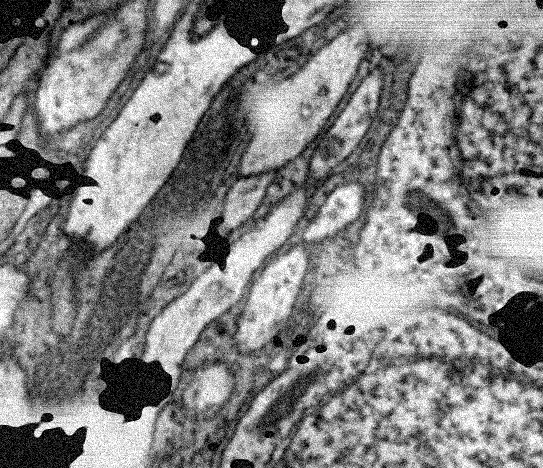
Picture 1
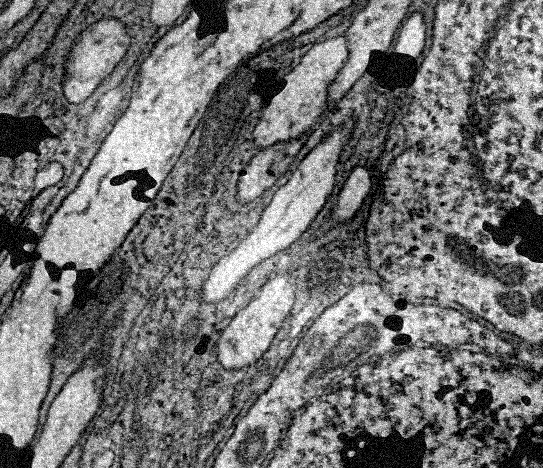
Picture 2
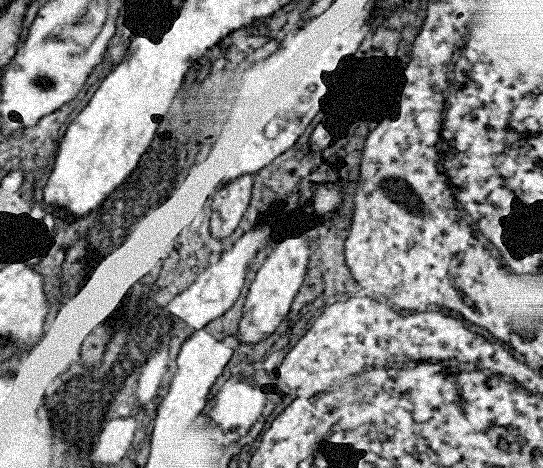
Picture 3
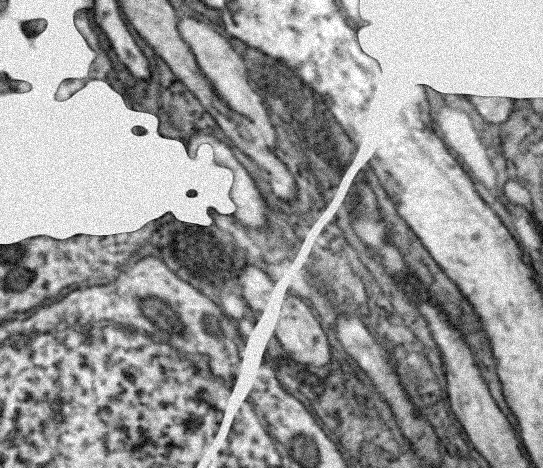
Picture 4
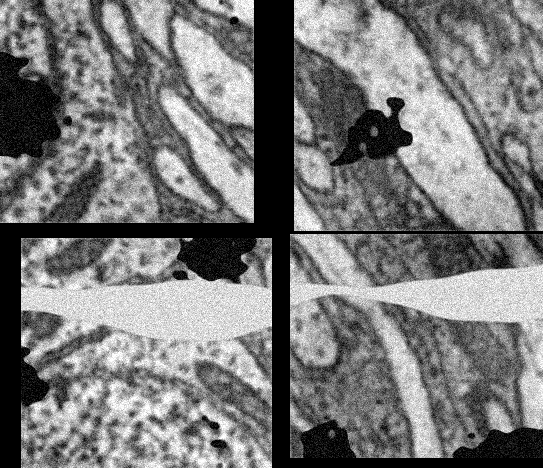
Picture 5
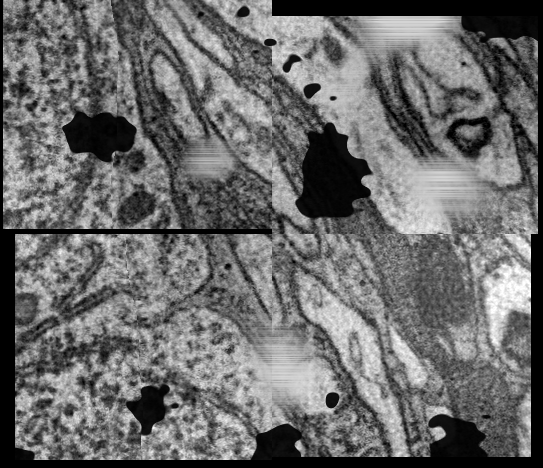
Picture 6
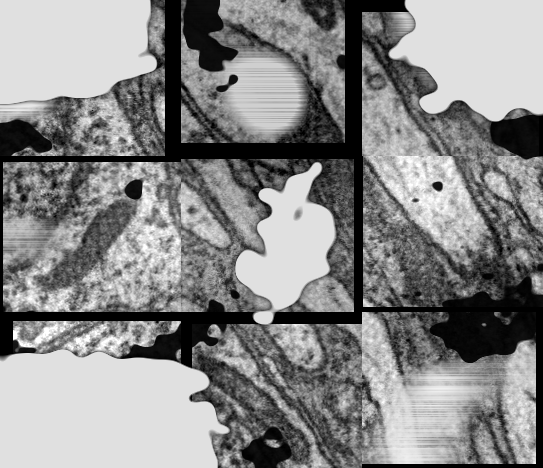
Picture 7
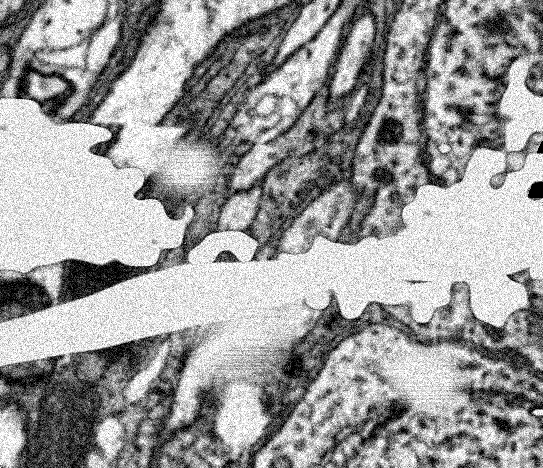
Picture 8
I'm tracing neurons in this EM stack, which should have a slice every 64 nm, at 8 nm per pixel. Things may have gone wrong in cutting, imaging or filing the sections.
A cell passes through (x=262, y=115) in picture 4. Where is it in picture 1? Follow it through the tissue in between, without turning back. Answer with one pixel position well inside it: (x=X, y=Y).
(x=300, y=107)

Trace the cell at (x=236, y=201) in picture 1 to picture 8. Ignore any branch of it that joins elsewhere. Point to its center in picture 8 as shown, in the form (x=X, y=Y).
(x=239, y=212)

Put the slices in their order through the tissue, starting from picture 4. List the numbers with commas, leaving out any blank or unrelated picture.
4, 2, 5, 7, 1, 3, 6, 8

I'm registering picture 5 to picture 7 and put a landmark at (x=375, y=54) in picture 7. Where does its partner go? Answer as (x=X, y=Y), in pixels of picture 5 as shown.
(x=401, y=20)

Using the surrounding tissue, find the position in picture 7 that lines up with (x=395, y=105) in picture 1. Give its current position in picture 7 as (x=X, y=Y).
(x=131, y=105)

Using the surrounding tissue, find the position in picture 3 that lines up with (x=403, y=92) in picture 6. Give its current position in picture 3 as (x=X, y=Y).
(x=109, y=43)

